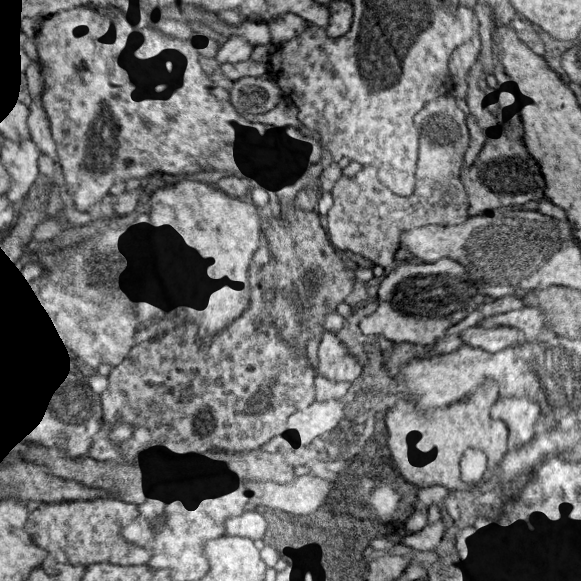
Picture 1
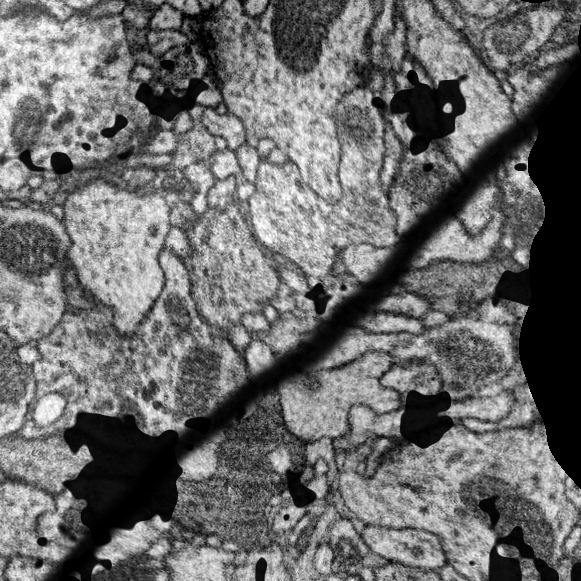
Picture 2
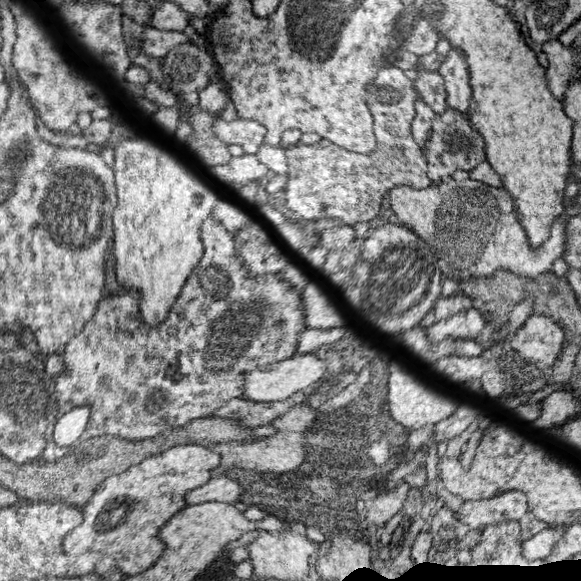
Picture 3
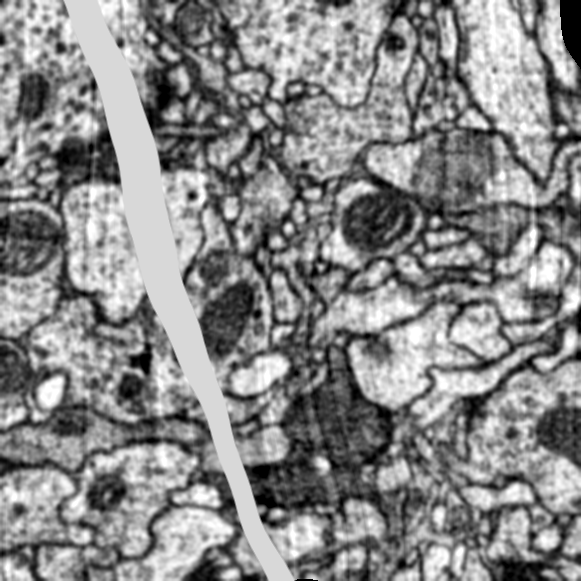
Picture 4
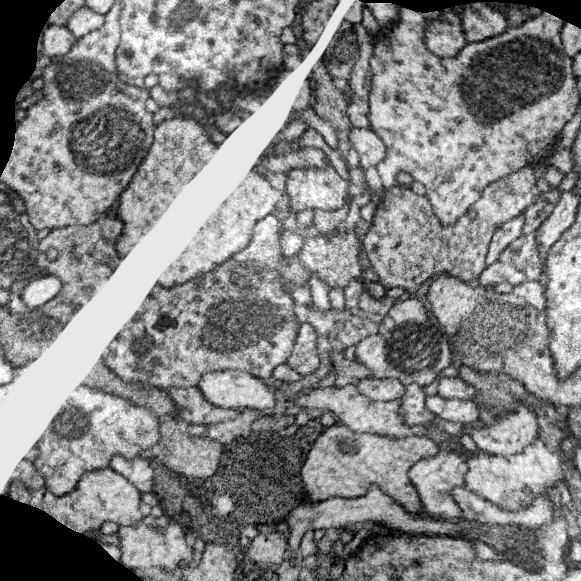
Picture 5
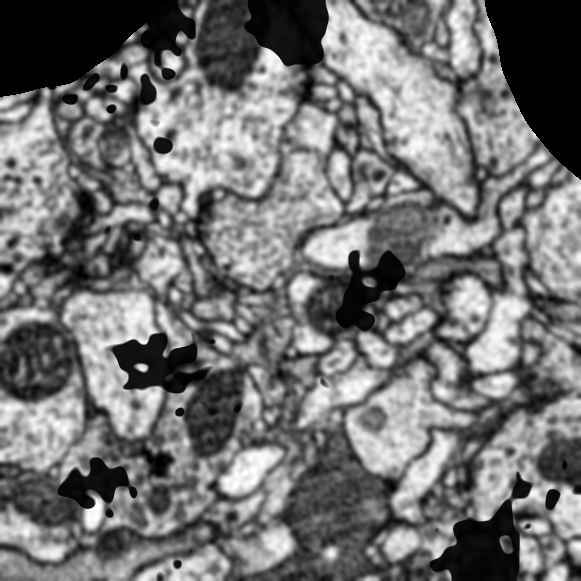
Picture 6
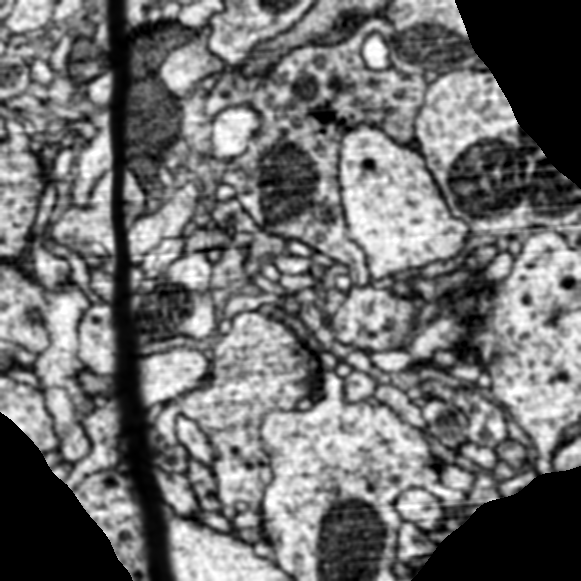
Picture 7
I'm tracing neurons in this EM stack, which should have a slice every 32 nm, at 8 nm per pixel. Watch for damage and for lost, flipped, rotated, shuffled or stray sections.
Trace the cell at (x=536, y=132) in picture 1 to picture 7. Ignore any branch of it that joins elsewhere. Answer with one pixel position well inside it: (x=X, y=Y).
(x=200, y=565)

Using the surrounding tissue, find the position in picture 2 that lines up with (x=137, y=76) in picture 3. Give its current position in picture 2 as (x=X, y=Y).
(x=138, y=76)

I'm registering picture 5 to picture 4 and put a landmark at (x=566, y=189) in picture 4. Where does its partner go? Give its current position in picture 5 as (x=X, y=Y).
(x=575, y=403)

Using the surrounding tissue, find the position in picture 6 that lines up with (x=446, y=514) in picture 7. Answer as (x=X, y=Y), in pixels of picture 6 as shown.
(x=145, y=53)

